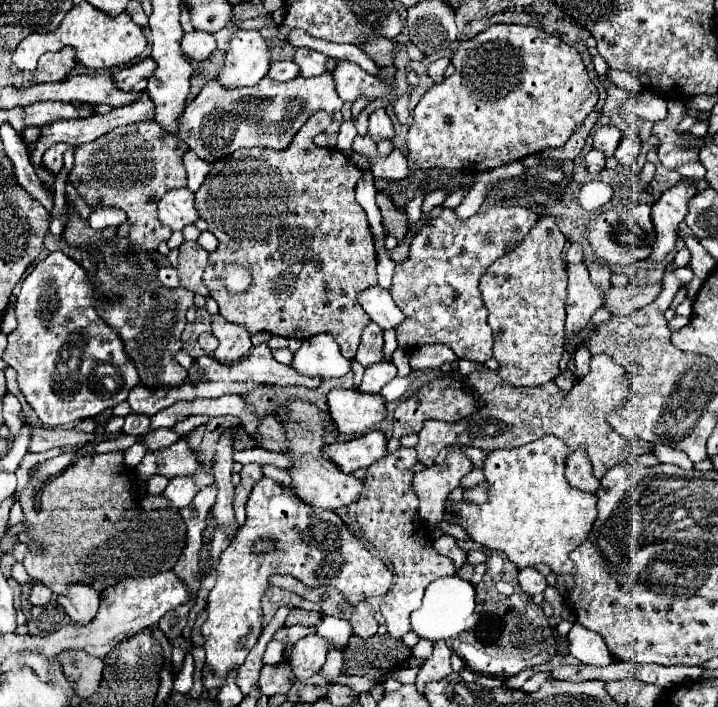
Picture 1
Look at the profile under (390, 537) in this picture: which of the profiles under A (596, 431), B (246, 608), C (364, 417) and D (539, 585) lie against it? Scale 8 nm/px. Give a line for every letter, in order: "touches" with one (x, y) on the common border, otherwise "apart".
A: touches (417, 453)
B: touches (390, 569)
C: apart
D: apart

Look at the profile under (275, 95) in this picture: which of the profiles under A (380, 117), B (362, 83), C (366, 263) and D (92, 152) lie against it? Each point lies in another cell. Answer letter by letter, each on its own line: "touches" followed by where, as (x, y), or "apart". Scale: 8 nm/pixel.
A: apart
B: touches (335, 88)
C: touches (274, 148)
D: touches (182, 141)

